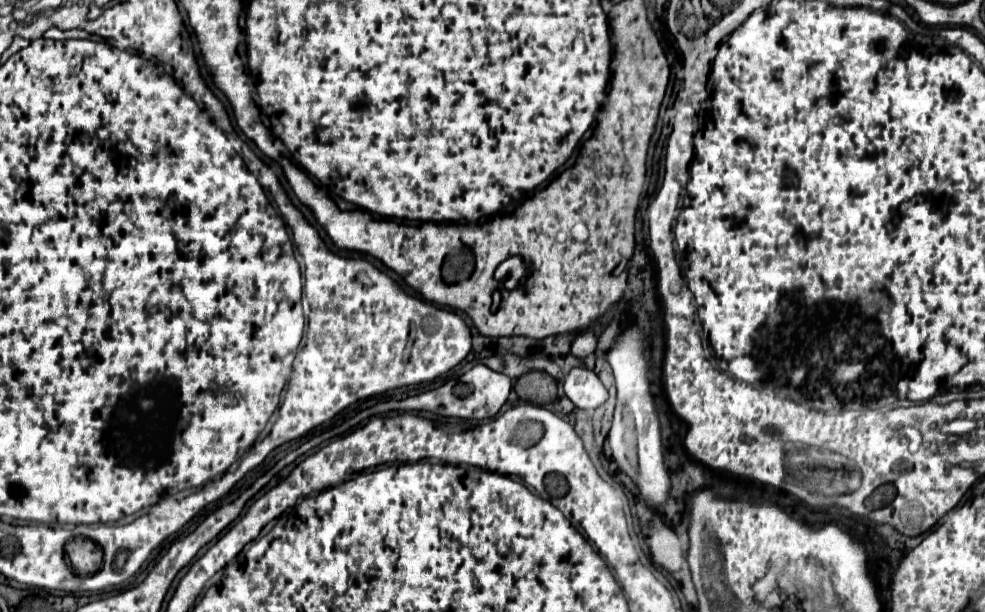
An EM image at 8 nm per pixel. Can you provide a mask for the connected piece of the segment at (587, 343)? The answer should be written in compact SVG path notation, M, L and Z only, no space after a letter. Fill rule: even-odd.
M582 332L582 334L578 334L576 340L572 342L572 354L574 354L576 358L582 358L582 360L584 360L586 356L594 354L594 350L596 350L596 338L594 338L592 332Z

